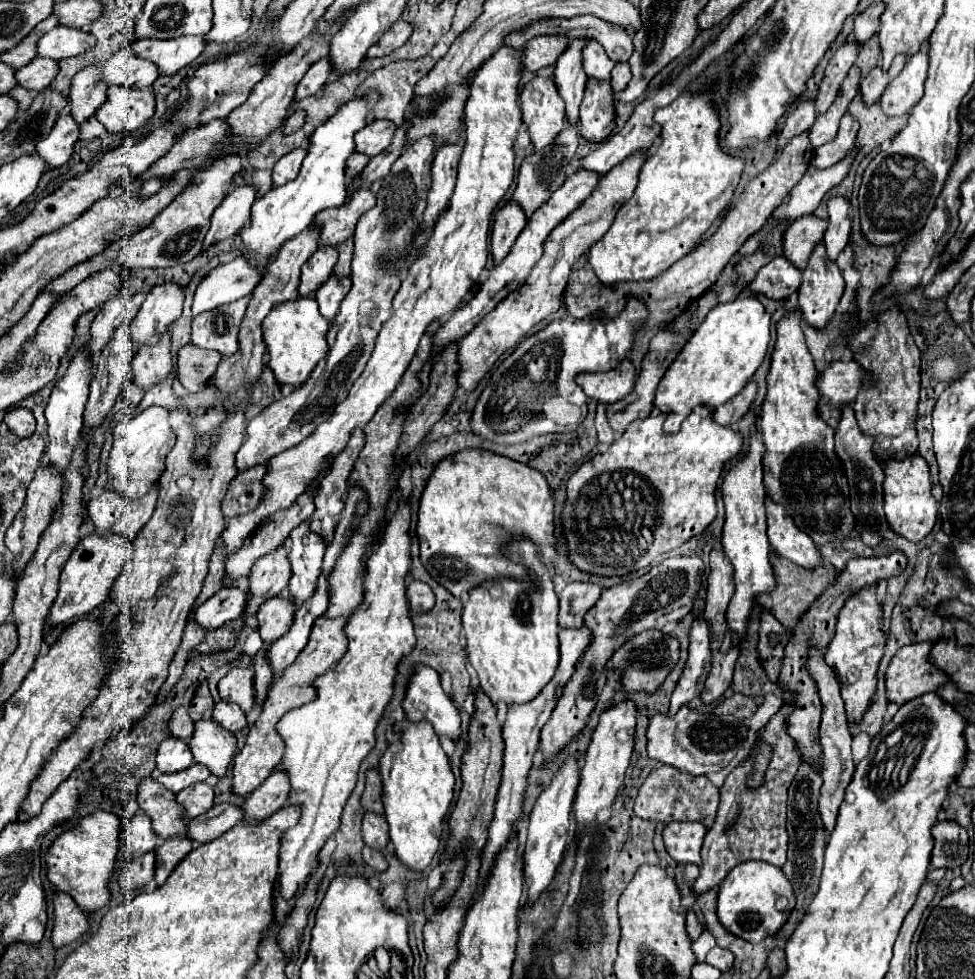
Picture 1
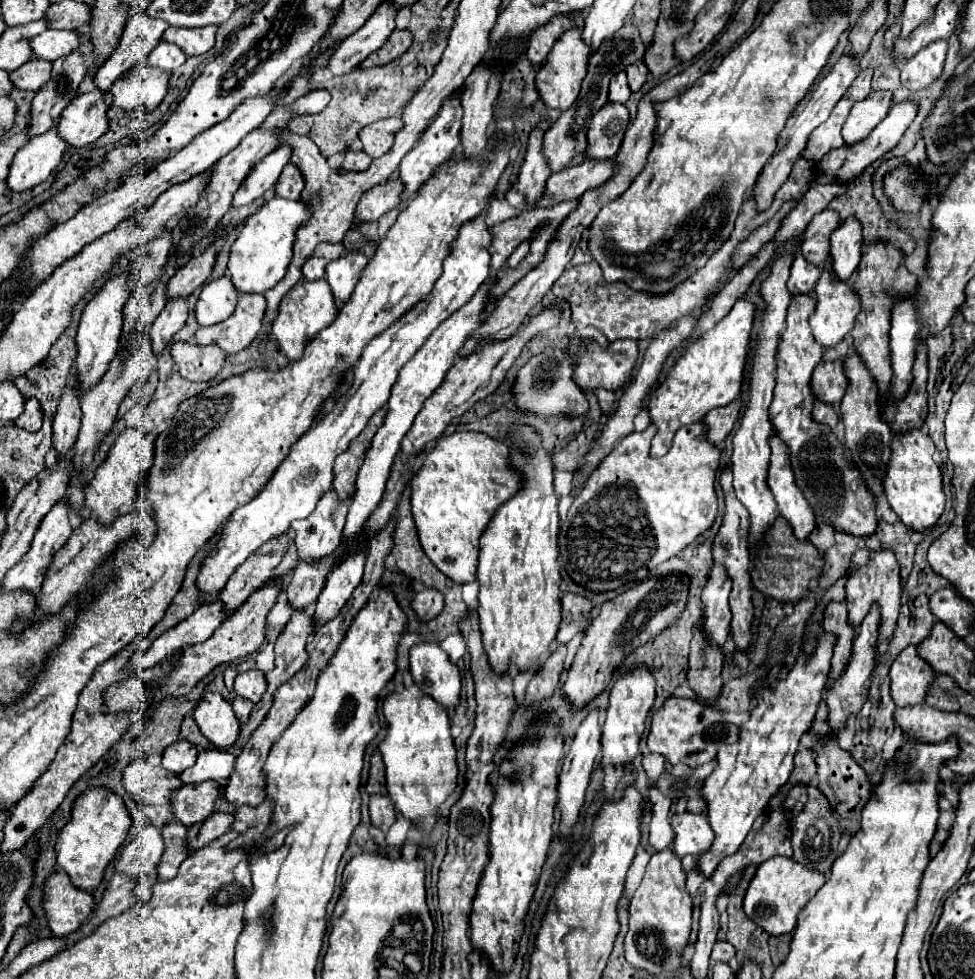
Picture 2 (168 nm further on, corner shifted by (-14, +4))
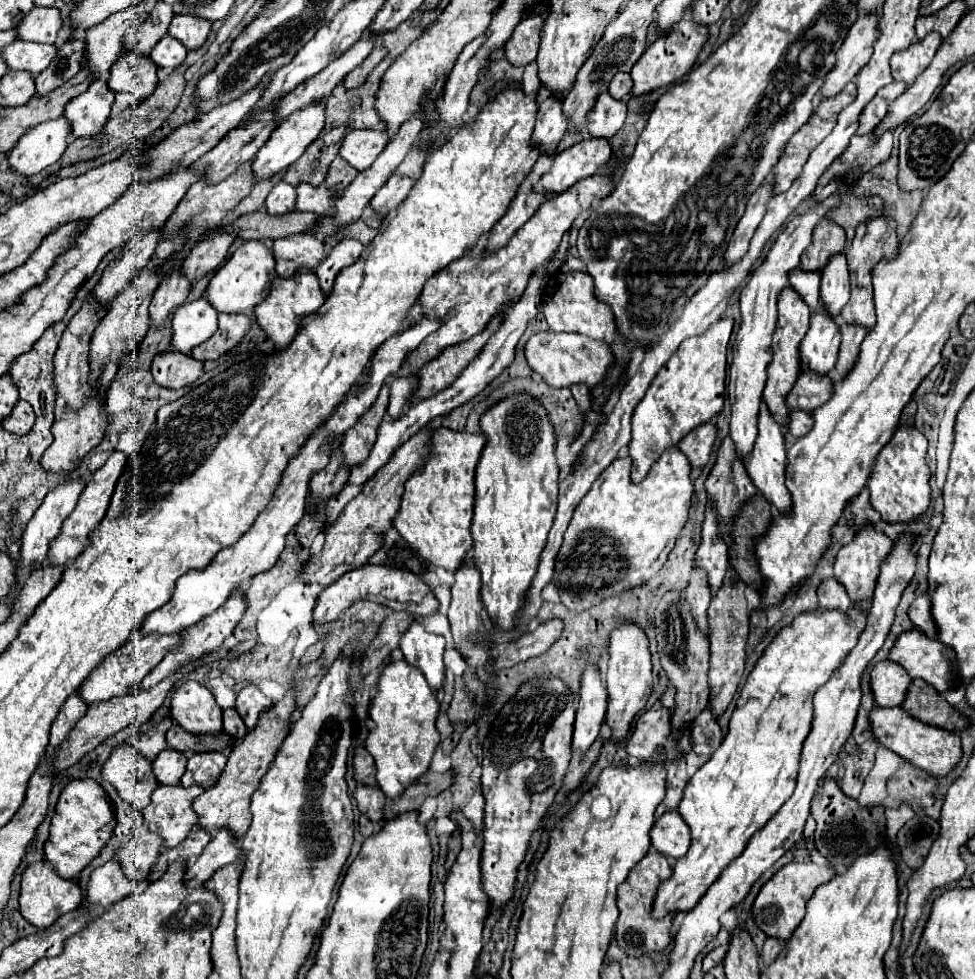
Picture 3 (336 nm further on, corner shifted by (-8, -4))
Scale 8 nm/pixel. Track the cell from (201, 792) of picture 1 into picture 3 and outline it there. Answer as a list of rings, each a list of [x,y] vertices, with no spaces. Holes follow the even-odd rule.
[[[158,786],[150,806],[140,812],[150,832],[164,840],[166,848],[178,846],[190,830],[196,828],[196,814],[190,808],[194,798],[202,794],[202,786]]]

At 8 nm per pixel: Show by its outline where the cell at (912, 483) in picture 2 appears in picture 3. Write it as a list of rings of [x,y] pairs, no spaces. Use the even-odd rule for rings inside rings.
[[[900,426],[892,440],[880,450],[868,480],[870,504],[882,514],[884,522],[910,522],[930,506],[930,470],[926,464],[926,436],[916,428]]]

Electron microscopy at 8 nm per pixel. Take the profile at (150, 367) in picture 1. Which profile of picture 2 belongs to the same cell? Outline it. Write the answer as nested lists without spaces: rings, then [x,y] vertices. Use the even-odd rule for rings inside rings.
[[[178,298],[178,300],[170,300],[166,304],[166,308],[160,312],[160,316],[154,320],[152,328],[150,328],[150,338],[152,338],[152,352],[154,356],[158,356],[168,342],[172,340],[172,336],[184,328],[188,320],[188,308],[186,308],[186,300]]]

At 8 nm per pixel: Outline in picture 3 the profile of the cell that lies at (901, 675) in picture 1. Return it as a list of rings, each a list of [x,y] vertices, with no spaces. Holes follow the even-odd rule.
[[[876,662],[870,670],[870,690],[878,706],[900,706],[906,698],[910,686],[910,676],[900,664],[894,662]]]

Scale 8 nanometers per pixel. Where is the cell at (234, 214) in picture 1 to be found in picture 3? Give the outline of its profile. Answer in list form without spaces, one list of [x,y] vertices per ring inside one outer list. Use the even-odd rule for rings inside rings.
[[[316,102],[314,106],[306,106],[306,110],[298,110],[298,114],[290,114],[290,118],[286,118],[286,122],[282,122],[278,126],[278,130],[272,132],[268,142],[256,154],[256,160],[252,164],[254,178],[256,180],[270,178],[272,174],[286,170],[292,162],[296,162],[306,152],[306,148],[314,142],[314,138],[320,136],[320,132],[324,130],[324,122],[326,122],[326,104],[324,102]]]

